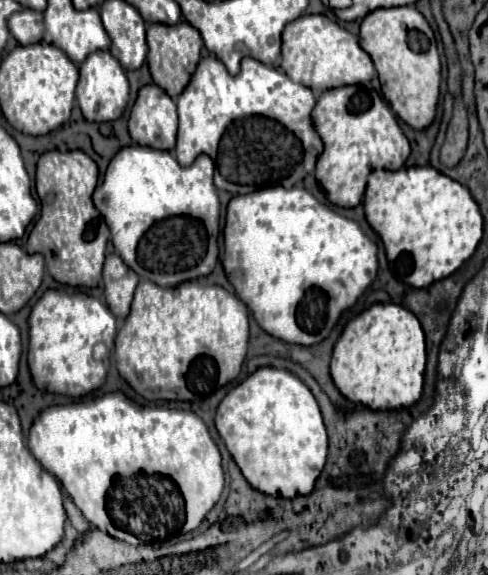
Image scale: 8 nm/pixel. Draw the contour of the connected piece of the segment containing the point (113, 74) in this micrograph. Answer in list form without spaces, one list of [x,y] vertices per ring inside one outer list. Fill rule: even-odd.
[[[109,51],[91,53],[79,67],[79,83],[77,83],[77,103],[83,111],[83,117],[91,123],[115,121],[123,115],[129,103],[129,81],[125,77],[123,67]]]

